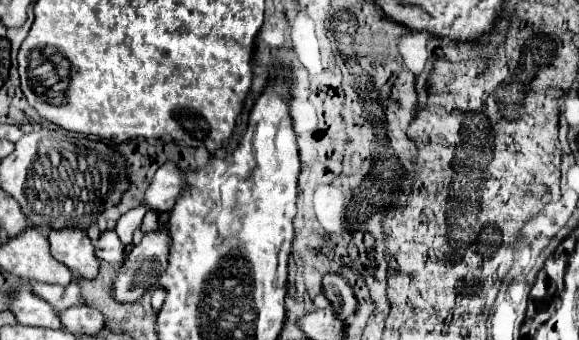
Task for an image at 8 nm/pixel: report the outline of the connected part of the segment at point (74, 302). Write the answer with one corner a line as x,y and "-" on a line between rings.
33,283
31,285
33,293
51,303
57,311
65,311
69,307
79,307
83,305
81,301
81,287
79,283
69,283
67,287
59,285
47,285
47,283

